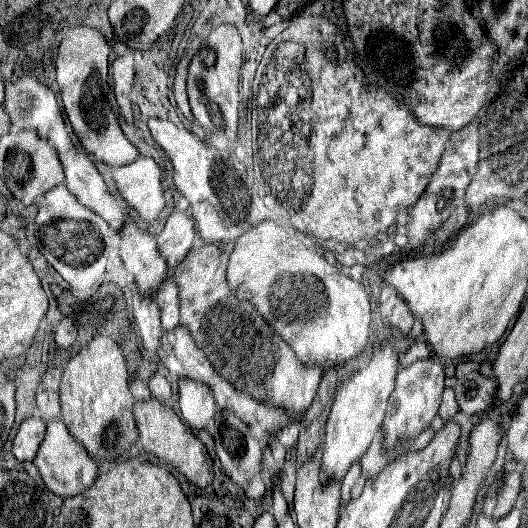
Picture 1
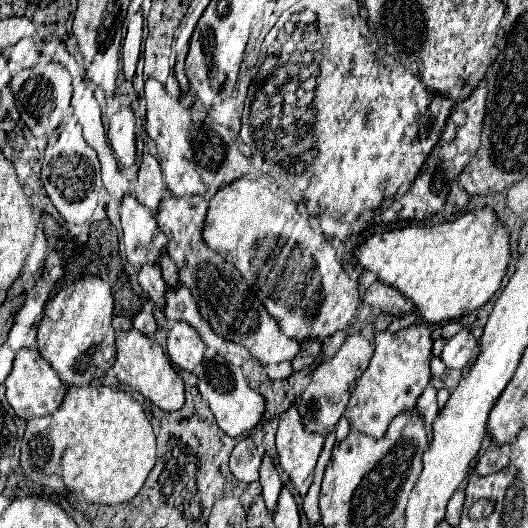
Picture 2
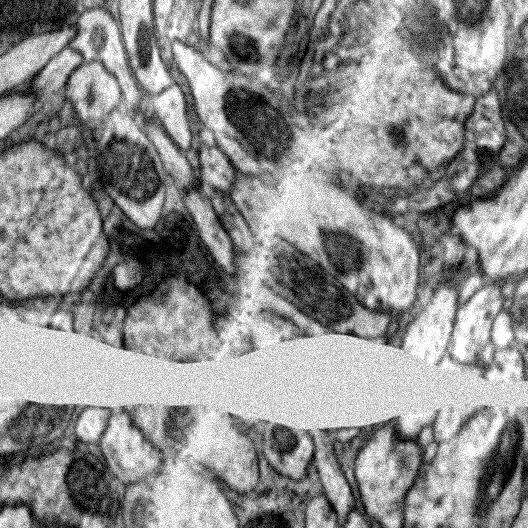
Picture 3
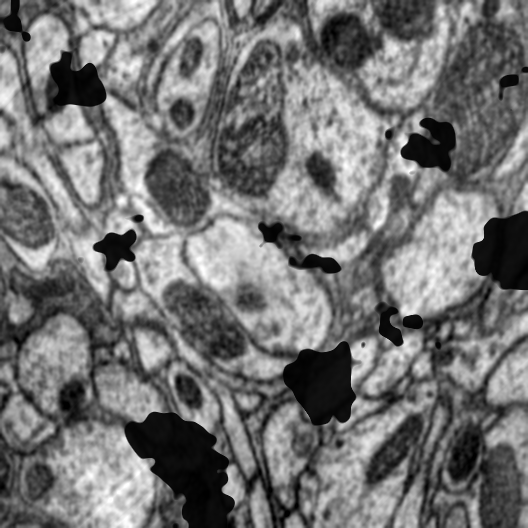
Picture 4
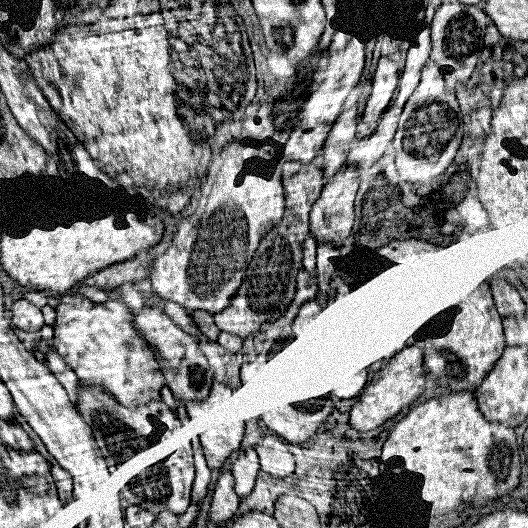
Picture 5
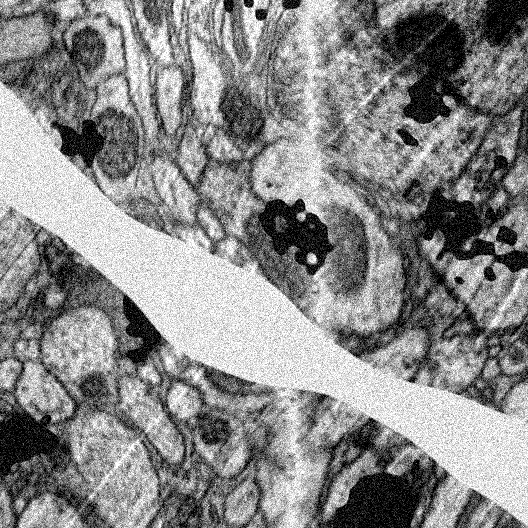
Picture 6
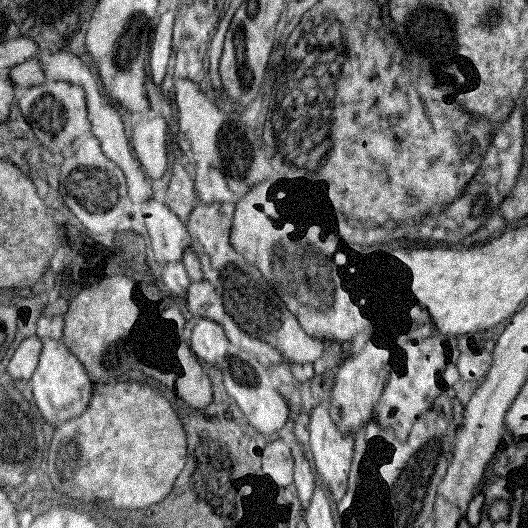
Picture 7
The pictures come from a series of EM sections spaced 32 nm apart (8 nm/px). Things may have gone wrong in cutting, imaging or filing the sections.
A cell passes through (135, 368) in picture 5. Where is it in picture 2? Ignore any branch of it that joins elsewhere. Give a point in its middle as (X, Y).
(399, 372)

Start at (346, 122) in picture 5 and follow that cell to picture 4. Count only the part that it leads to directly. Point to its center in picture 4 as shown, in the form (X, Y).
(120, 227)

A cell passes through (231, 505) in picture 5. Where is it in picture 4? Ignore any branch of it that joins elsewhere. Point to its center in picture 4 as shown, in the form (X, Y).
(261, 516)

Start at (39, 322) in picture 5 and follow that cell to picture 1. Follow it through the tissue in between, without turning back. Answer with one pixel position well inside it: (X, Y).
(473, 395)

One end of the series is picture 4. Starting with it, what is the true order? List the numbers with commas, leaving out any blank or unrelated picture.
4, 3, 1, 6, 7, 2, 5

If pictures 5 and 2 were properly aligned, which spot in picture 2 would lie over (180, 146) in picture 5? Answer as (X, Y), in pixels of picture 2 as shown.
(322, 178)

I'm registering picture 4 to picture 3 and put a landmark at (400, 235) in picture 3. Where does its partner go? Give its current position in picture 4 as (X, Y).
(318, 291)

